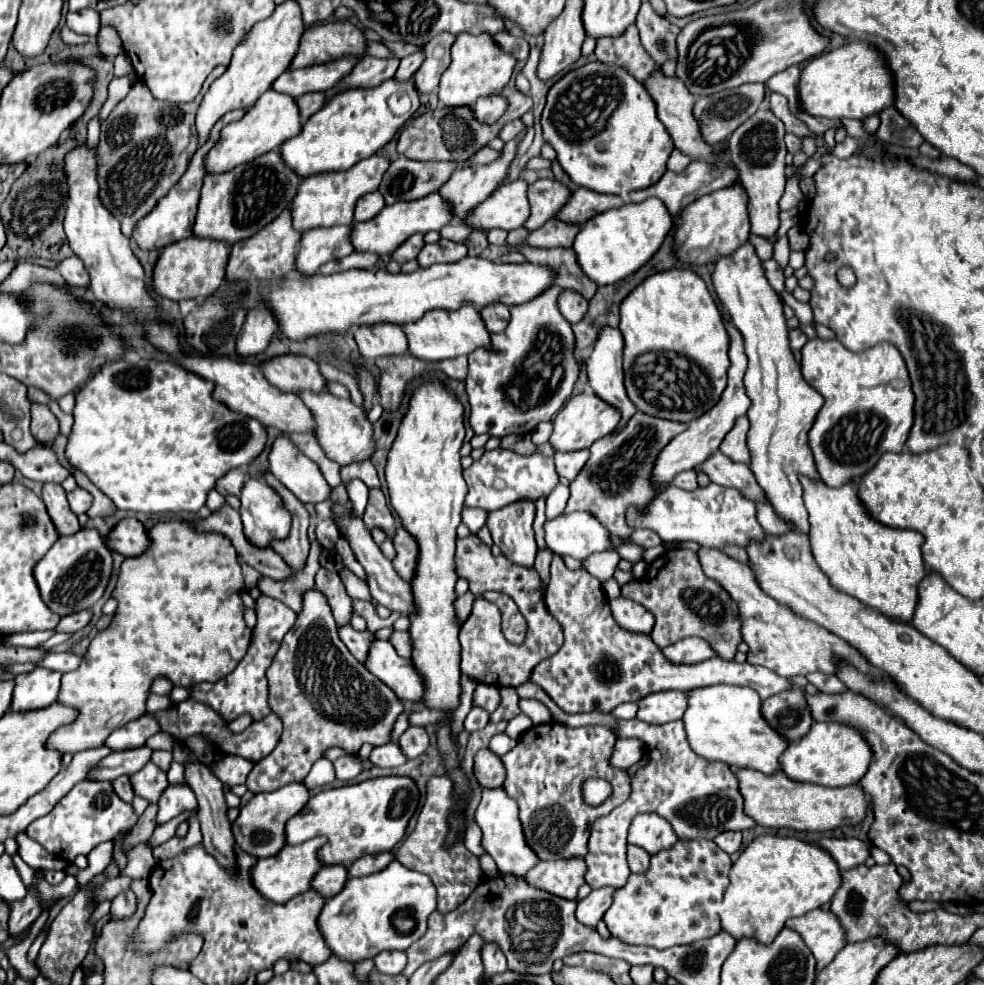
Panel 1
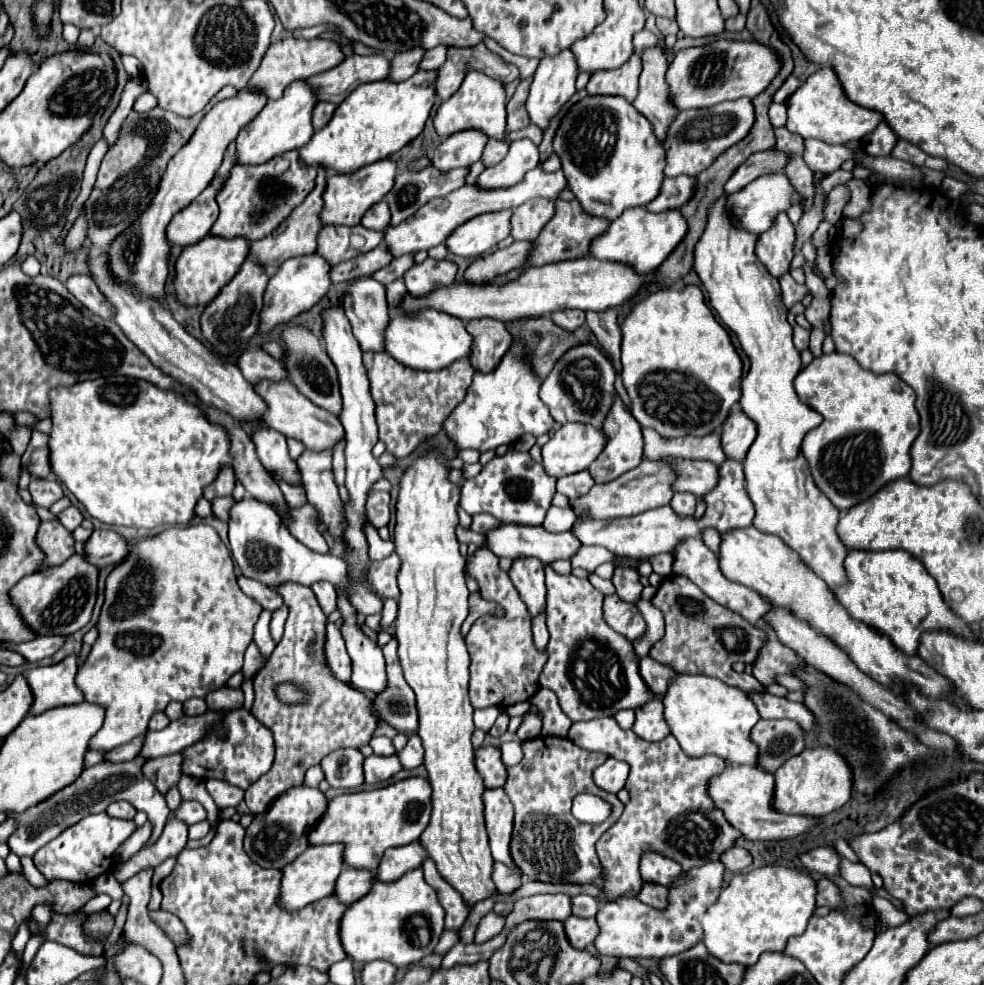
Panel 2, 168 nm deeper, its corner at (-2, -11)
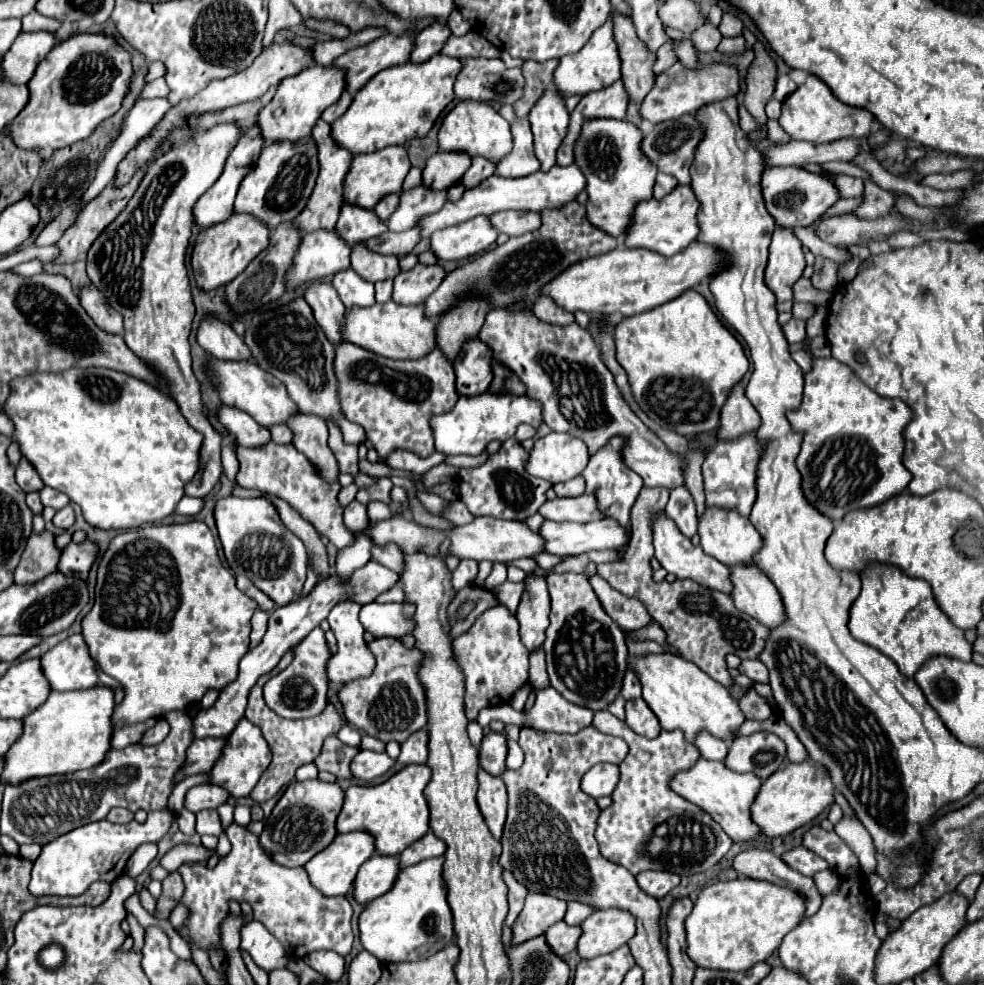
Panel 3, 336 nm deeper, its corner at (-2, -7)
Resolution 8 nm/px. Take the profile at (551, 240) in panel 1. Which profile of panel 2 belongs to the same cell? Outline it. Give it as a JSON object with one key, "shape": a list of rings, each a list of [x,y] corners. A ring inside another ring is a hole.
{"shape":[[[514,241],[506,249],[496,249],[494,253],[478,257],[464,271],[464,281],[470,281],[470,283],[494,281],[498,275],[504,275],[510,269],[524,265],[528,251],[530,251],[530,241]]]}

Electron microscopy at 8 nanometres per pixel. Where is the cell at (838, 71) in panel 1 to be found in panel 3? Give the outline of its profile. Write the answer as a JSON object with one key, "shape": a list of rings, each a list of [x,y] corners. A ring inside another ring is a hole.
{"shape":[[[810,75],[804,85],[800,85],[792,95],[784,99],[780,115],[780,125],[792,139],[804,139],[812,143],[830,143],[846,137],[868,137],[872,123],[872,113],[868,113],[866,109],[848,107],[842,101],[838,101],[830,87],[824,85],[824,81],[820,81],[820,77],[816,75]]]}

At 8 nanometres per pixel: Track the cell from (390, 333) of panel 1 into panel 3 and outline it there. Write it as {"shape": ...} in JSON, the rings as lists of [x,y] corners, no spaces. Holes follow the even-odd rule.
{"shape":[[[352,269],[336,273],[332,285],[334,285],[334,289],[338,291],[342,303],[348,309],[352,309],[352,307],[370,307],[370,305],[376,303],[374,285],[370,281],[364,281]]]}

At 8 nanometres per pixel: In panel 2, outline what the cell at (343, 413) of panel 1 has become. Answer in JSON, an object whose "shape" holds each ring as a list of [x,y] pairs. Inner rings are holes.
{"shape":[[[264,379],[264,381],[258,381],[254,385],[254,389],[266,403],[266,411],[262,415],[262,423],[266,427],[284,433],[286,437],[302,441],[304,447],[308,447],[312,451],[332,449],[336,445],[336,441],[340,441],[344,437],[344,429],[340,425],[340,419],[336,419],[332,413],[326,413],[324,409],[312,405],[312,401],[308,401],[302,393],[296,391],[296,385],[292,381],[288,381],[288,379],[284,379],[284,381]]]}

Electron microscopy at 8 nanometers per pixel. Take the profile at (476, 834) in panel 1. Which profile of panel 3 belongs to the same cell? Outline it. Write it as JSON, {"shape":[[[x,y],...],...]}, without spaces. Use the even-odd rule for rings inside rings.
{"shape":[[[504,869],[504,881],[508,885],[508,917],[506,917],[506,923],[508,927],[512,927],[514,919],[518,917],[518,913],[522,911],[522,905],[524,905],[524,897],[528,893],[528,889],[524,887],[524,883],[520,883],[510,869]]]}

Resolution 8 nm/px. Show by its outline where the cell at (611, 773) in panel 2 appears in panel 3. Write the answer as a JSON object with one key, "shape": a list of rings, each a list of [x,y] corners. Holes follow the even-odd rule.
{"shape":[[[598,763],[582,777],[582,791],[590,797],[610,795],[620,781],[620,769],[616,763]]]}

